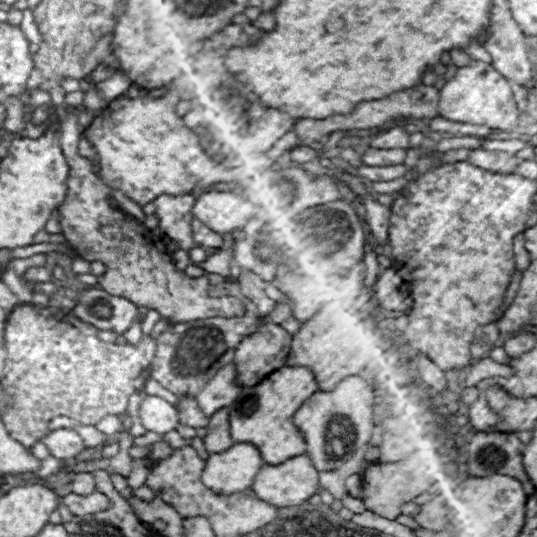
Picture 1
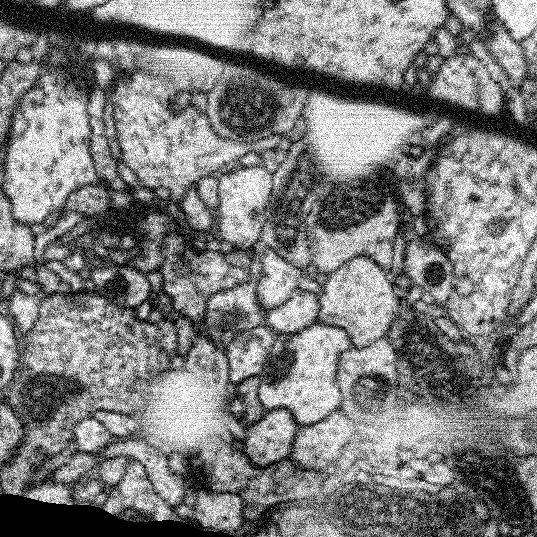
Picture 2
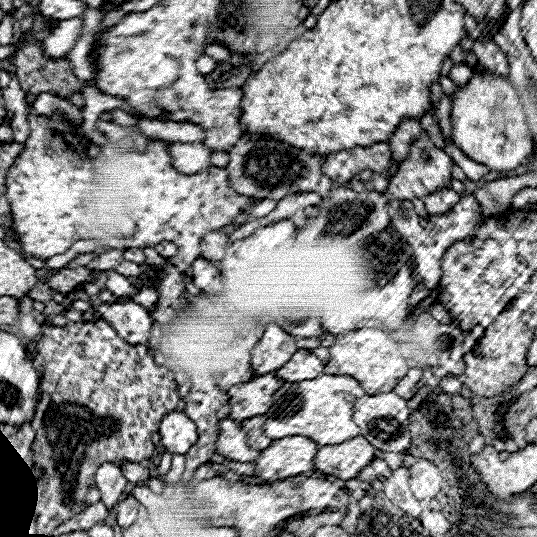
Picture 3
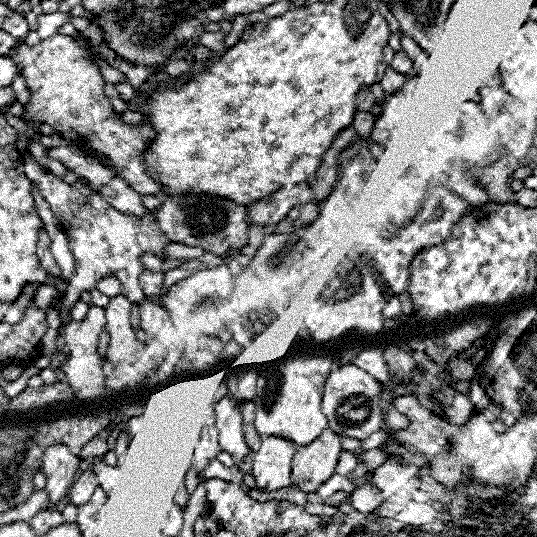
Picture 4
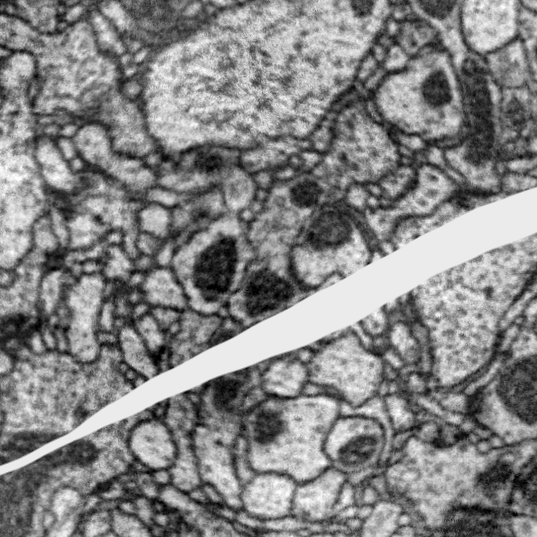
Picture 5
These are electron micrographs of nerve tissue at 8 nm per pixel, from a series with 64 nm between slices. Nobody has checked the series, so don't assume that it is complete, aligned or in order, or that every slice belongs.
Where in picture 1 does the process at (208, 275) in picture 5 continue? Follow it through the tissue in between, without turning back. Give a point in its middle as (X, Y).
(223, 213)

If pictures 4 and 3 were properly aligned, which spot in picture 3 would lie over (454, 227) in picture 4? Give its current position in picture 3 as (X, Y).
(489, 232)

